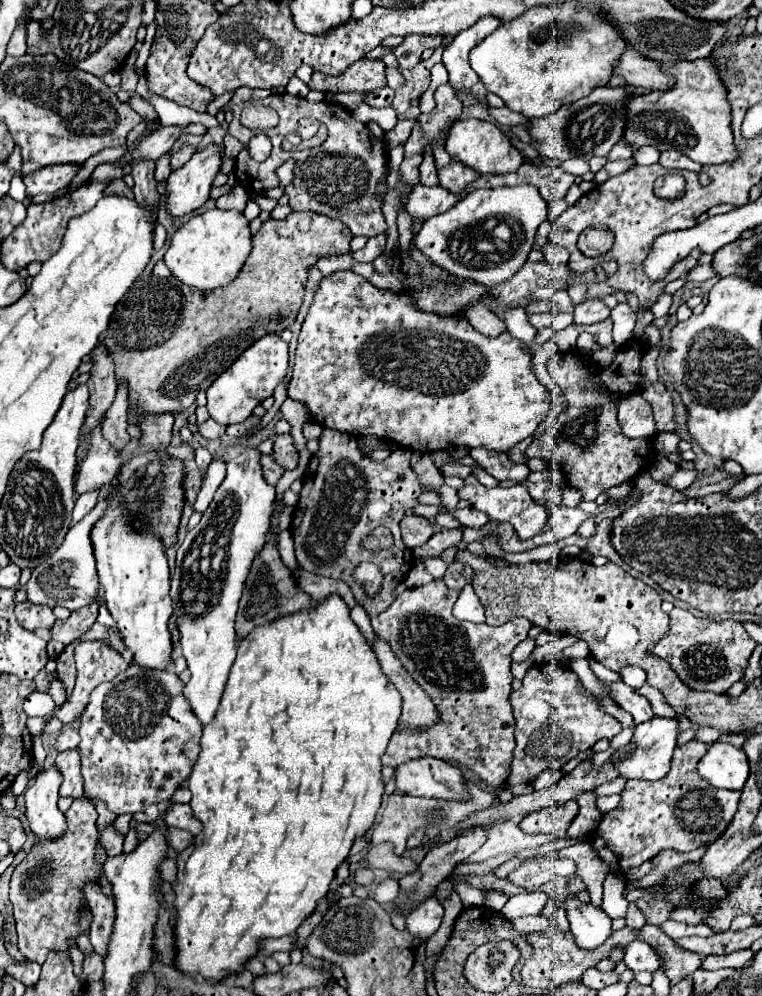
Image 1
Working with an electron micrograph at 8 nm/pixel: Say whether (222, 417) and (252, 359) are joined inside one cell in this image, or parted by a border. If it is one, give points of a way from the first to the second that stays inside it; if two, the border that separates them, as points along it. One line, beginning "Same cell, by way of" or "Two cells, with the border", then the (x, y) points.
Same cell, by way of (232, 388)

